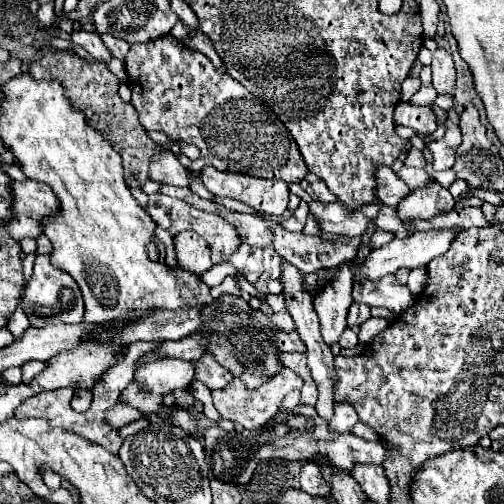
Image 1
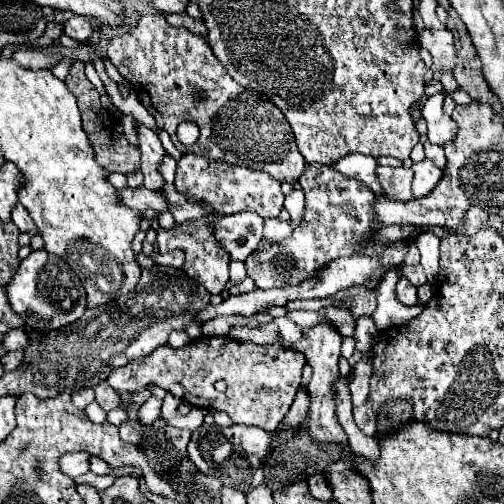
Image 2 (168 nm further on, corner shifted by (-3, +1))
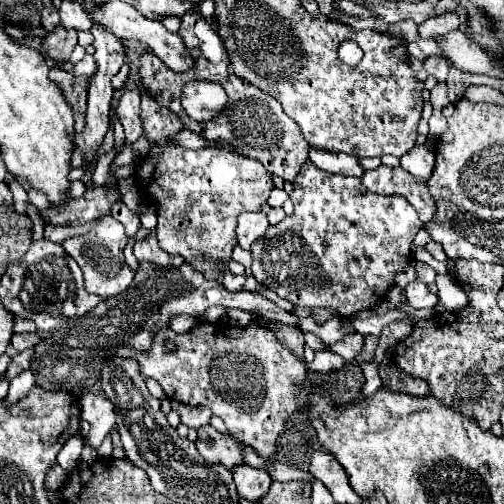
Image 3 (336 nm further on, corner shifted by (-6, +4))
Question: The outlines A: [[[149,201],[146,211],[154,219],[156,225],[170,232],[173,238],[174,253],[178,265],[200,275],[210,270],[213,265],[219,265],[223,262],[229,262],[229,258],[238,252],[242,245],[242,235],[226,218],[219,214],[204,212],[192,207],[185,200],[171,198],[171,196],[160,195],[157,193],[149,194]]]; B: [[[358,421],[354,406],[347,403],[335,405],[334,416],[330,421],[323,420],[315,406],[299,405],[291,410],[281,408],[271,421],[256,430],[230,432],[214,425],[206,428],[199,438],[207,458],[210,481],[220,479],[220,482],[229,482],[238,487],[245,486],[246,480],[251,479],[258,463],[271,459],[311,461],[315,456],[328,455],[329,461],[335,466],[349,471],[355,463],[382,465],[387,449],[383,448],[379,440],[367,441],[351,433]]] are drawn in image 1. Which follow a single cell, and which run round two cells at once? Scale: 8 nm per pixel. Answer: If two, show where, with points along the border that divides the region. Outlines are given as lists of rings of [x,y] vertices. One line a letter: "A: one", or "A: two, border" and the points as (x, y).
A: two, border (173, 236), (186, 229), (191, 229), (197, 233), (209, 248), (209, 258), (212, 265)
B: two, border (329, 421), (328, 426), (331, 429), (337, 432), (350, 433)

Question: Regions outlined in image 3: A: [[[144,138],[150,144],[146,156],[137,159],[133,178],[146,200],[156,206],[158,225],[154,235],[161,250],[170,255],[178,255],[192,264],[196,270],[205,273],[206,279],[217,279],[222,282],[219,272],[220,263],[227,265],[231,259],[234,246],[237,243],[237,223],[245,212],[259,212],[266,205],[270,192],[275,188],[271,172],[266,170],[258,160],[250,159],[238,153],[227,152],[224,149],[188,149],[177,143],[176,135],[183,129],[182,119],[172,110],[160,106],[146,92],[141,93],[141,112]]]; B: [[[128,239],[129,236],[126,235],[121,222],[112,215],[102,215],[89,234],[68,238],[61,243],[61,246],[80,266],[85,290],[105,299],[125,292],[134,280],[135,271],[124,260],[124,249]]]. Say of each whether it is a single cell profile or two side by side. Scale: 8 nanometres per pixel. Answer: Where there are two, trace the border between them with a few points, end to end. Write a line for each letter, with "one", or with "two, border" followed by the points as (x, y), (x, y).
A: one
B: one

